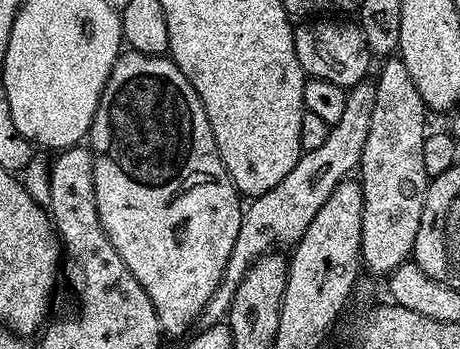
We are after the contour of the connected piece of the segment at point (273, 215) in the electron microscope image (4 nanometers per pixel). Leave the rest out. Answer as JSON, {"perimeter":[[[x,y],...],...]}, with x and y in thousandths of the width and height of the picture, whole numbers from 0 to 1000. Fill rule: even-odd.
{"perimeter":[[[787,235],[754,261],[754,304],[737,338],[737,350],[720,358],[711,384],[711,407],[687,430],[657,436],[650,464],[607,521],[607,533],[589,533],[570,562],[548,564],[524,610],[520,682],[511,682],[511,716],[502,716],[502,739],[493,739],[489,782],[478,819],[459,842],[441,897],[448,931],[487,920],[498,903],[502,860],[520,808],[541,782],[543,768],[596,716],[628,716],[648,699],[676,648],[676,625],[693,607],[693,593],[711,579],[711,567],[728,544],[728,533],[761,501],[759,493],[785,467],[785,444],[807,370],[807,327],[813,324],[817,246],[811,235]]]}

